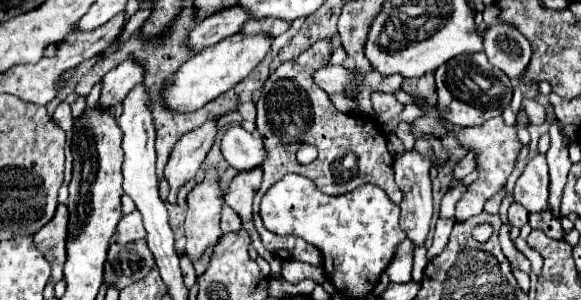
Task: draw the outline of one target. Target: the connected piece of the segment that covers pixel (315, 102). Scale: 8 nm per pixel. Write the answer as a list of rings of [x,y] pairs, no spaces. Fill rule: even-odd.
[[[322,39],[314,43],[302,55],[282,63],[274,73],[270,73],[260,93],[260,99],[256,101],[256,109],[258,109],[256,129],[262,135],[266,159],[262,165],[264,181],[260,191],[254,197],[254,225],[260,233],[264,247],[270,253],[278,255],[280,259],[298,259],[310,265],[320,265],[322,261],[320,251],[314,245],[306,243],[304,239],[298,239],[296,235],[270,233],[262,225],[262,219],[258,213],[262,195],[286,173],[298,173],[312,179],[314,185],[326,195],[342,195],[342,193],[354,191],[362,183],[374,183],[374,185],[380,185],[394,203],[402,201],[402,191],[398,191],[398,185],[394,181],[394,167],[392,167],[394,157],[386,147],[386,135],[382,133],[382,127],[366,115],[360,115],[360,113],[350,115],[350,113],[338,111],[330,101],[330,95],[322,91],[322,87],[318,87],[312,79],[314,71],[330,63],[330,55],[332,55],[332,39]],[[304,143],[318,149],[318,157],[308,165],[298,163],[296,159],[296,151]]]

